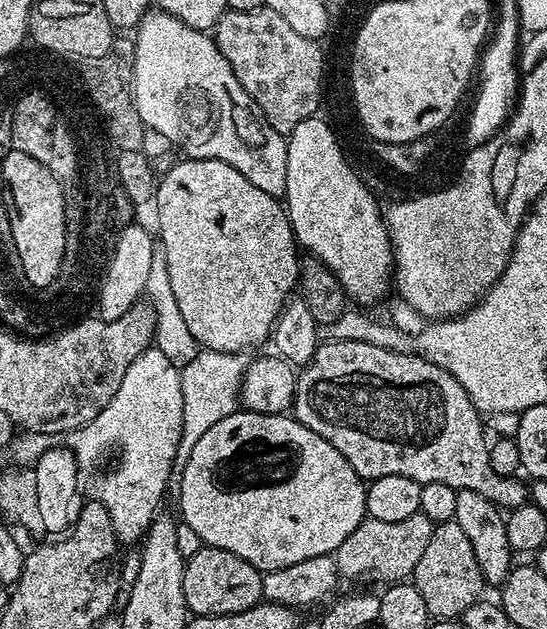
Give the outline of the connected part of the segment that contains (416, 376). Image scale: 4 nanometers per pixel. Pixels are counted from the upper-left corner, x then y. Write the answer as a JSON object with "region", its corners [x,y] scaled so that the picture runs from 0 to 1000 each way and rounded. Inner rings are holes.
{"region":[[[596,542],[583,547],[578,564],[567,579],[543,595],[534,661],[548,672],[556,672],[556,679],[563,679],[563,685],[578,685],[578,692],[585,692],[585,698],[600,698],[600,704],[607,704],[607,711],[614,711],[614,717],[622,717],[622,723],[629,723],[629,730],[636,730],[636,736],[654,750],[664,766],[675,768],[702,755],[739,755],[764,766],[770,773],[782,768],[819,768],[819,774],[828,777],[870,781],[870,787],[885,787],[885,793],[892,793],[920,812],[943,809],[963,801],[965,790],[962,790],[960,771],[963,766],[960,763],[954,763],[956,766],[945,765],[945,757],[940,755],[916,758],[907,749],[899,749],[896,707],[892,700],[888,701],[887,692],[881,690],[883,665],[876,661],[874,650],[863,641],[863,634],[856,634],[848,615],[819,588],[792,580],[786,574],[775,572],[755,560],[697,555],[695,552],[680,552],[680,545],[665,545],[664,542]]]}

